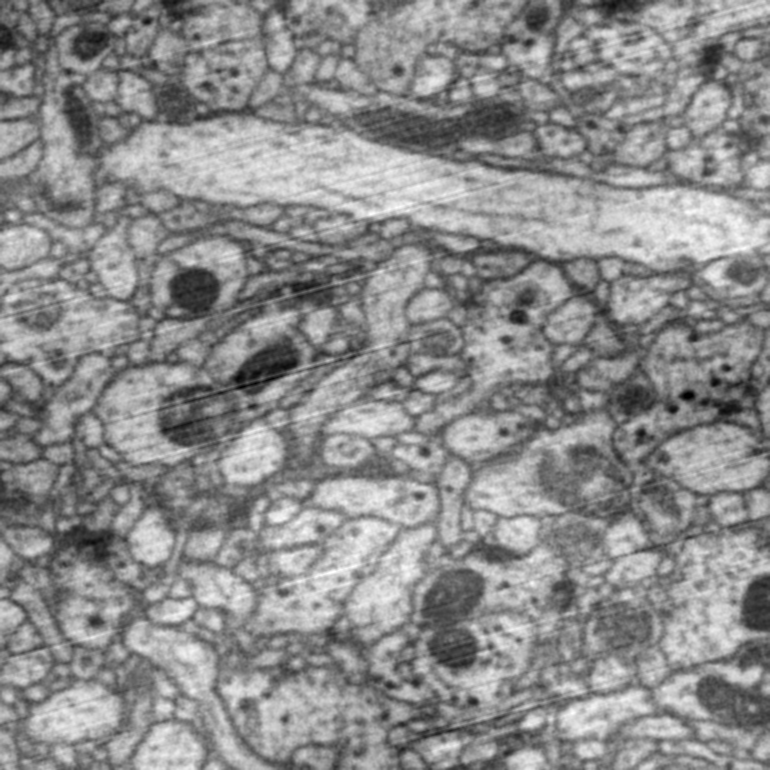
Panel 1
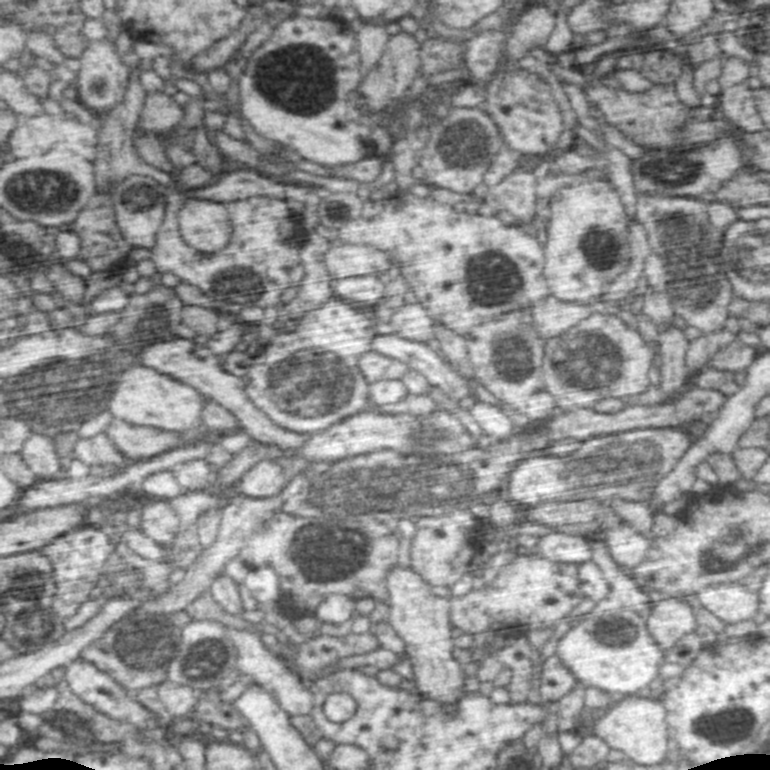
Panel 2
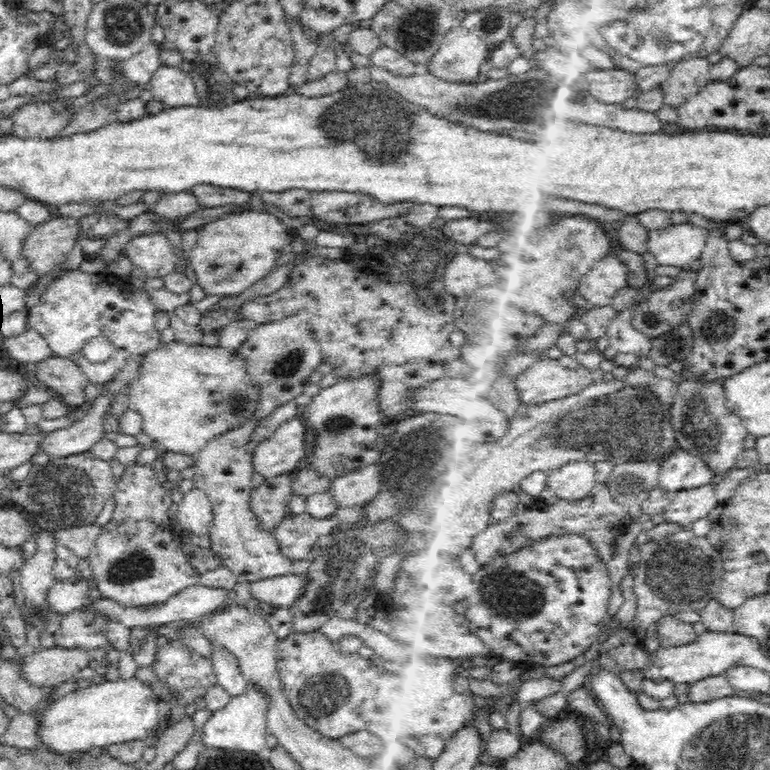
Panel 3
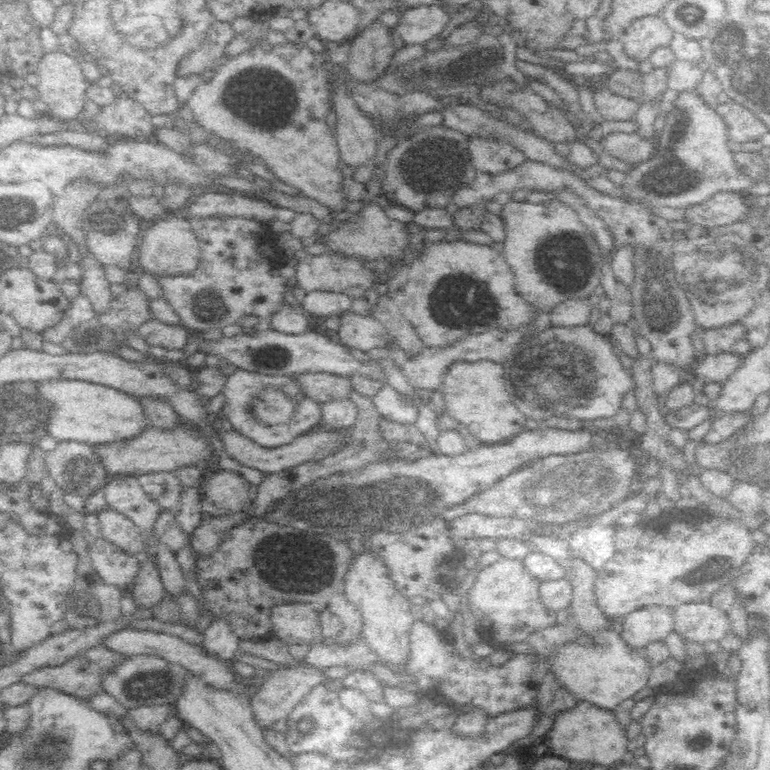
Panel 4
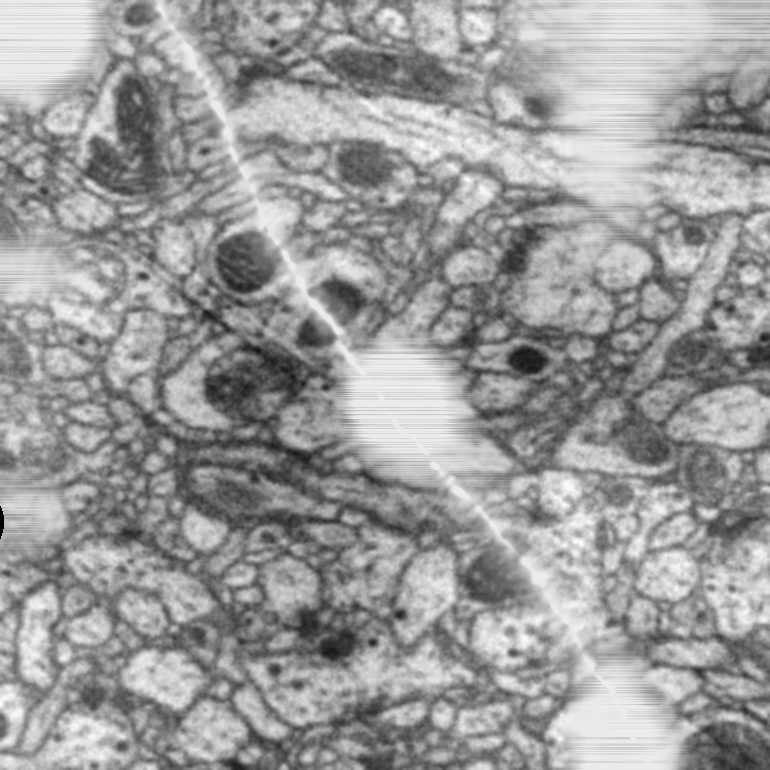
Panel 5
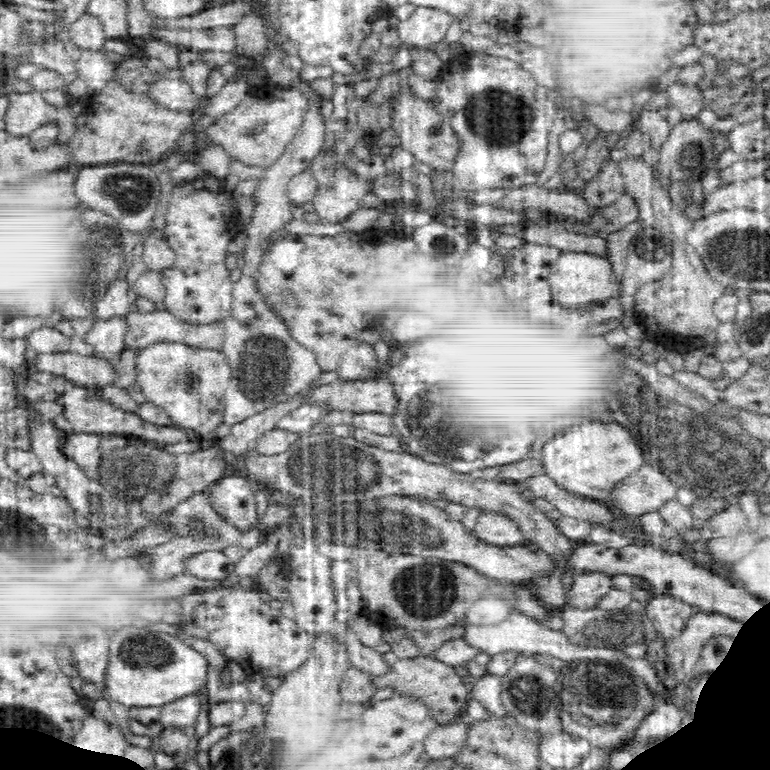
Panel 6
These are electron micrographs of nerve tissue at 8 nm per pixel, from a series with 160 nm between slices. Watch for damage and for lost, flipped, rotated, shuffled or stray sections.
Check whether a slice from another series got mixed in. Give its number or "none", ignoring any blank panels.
none

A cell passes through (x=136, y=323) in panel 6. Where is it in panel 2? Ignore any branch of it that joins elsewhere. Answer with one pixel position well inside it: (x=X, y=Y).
(x=554, y=317)

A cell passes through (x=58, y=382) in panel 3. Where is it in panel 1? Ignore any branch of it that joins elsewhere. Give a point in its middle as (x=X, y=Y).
(x=24, y=380)

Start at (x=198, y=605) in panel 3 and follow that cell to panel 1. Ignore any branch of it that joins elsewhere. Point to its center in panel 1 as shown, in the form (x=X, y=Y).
(x=172, y=611)

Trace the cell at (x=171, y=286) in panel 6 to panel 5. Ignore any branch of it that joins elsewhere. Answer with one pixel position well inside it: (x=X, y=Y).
(x=258, y=259)

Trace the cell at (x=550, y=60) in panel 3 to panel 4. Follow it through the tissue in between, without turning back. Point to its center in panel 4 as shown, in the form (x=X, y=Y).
(x=220, y=33)

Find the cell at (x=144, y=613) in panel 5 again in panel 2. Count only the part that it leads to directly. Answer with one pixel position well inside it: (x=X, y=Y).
(x=667, y=622)

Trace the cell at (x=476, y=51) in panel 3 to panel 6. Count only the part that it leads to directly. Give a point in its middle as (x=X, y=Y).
(x=424, y=27)

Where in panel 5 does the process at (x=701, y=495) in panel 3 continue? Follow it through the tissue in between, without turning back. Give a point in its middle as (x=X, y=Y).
(x=675, y=532)

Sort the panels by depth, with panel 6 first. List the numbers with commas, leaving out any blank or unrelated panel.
6, 2, 4, 5, 1, 3

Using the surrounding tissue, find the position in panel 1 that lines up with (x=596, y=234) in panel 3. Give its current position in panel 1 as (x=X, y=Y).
(x=551, y=287)

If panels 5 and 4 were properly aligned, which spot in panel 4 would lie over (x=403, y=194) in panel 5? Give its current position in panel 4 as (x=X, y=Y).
(x=401, y=199)

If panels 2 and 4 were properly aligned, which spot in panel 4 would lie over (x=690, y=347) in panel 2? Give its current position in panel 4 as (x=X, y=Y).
(x=653, y=359)

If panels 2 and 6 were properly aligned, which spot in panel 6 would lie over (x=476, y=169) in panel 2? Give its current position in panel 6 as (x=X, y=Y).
(x=309, y=198)

